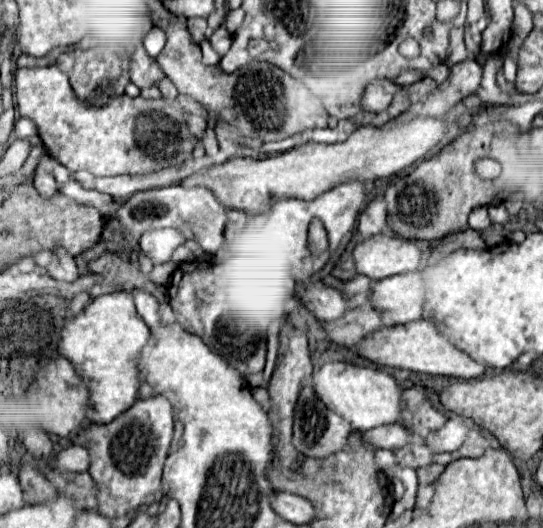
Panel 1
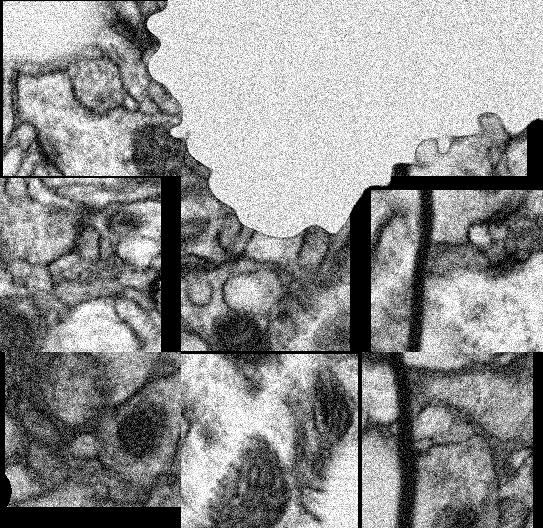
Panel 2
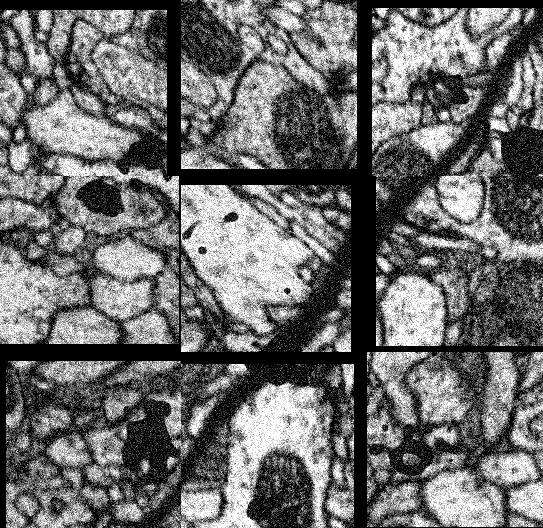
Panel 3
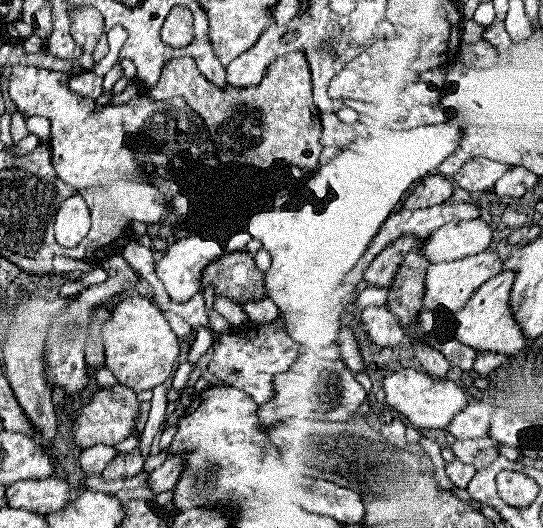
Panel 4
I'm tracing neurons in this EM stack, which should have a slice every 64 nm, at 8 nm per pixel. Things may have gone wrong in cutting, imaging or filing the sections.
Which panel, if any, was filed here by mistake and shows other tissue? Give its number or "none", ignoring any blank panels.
none

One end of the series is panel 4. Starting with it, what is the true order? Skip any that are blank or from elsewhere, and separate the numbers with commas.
4, 3, 2, 1

